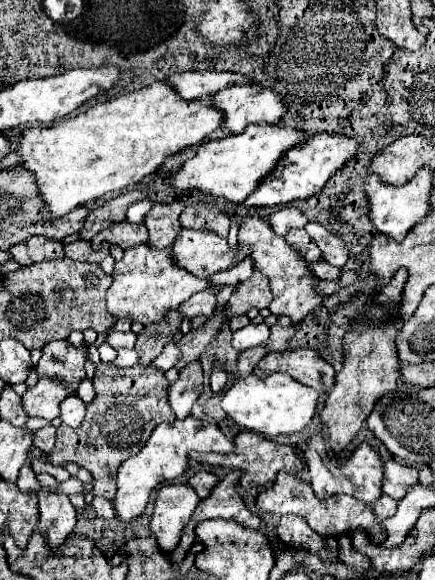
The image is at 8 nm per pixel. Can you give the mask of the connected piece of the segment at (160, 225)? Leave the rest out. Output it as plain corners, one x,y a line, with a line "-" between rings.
156,203
144,217
144,225
150,233
148,245
154,249
168,249
170,243
174,243
180,227
180,213
184,209
184,203
170,203
170,205
160,205

